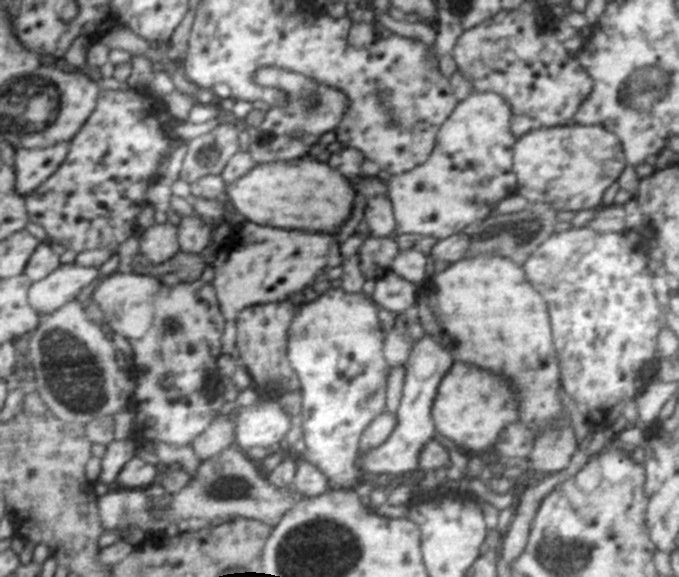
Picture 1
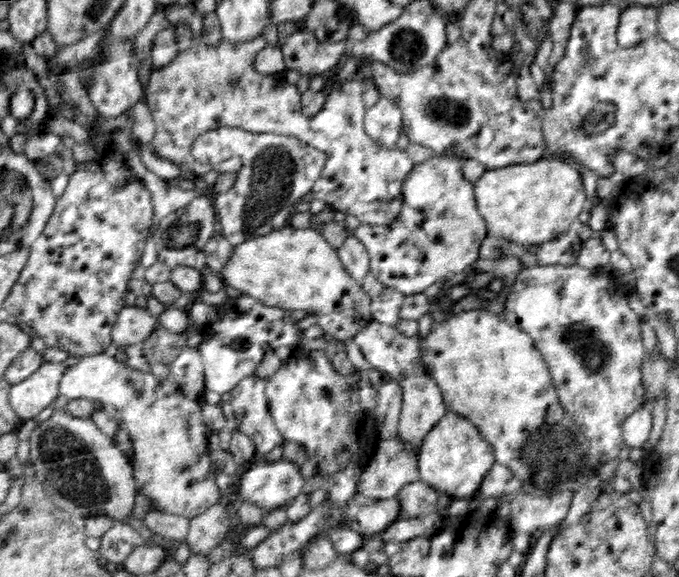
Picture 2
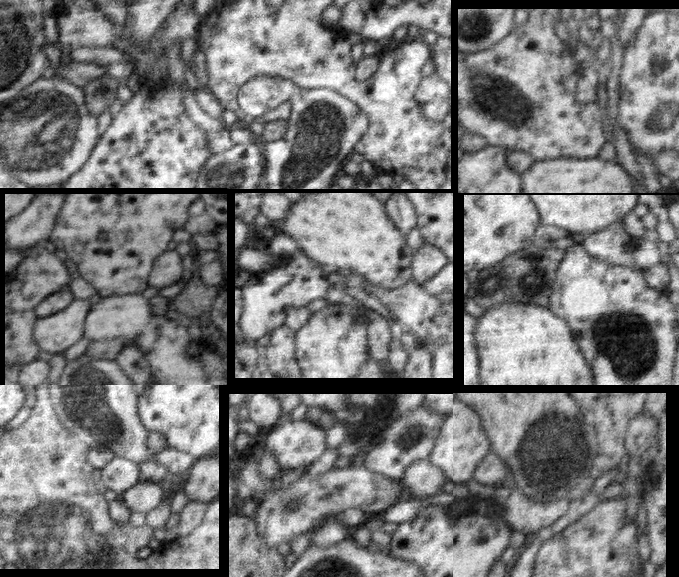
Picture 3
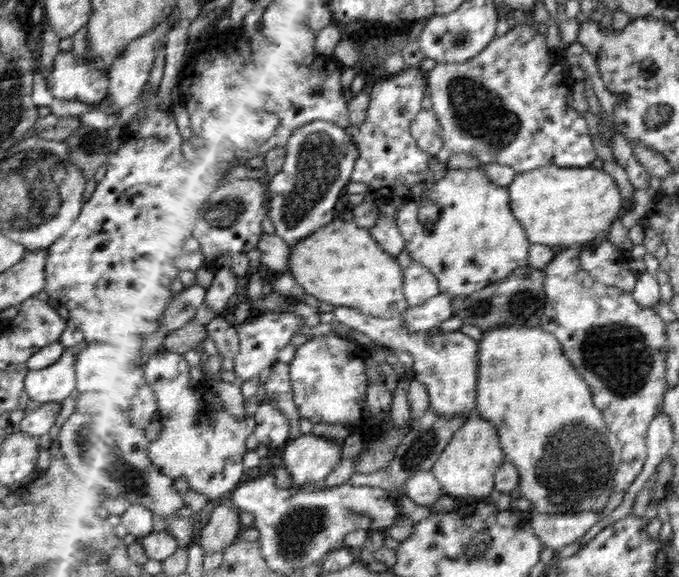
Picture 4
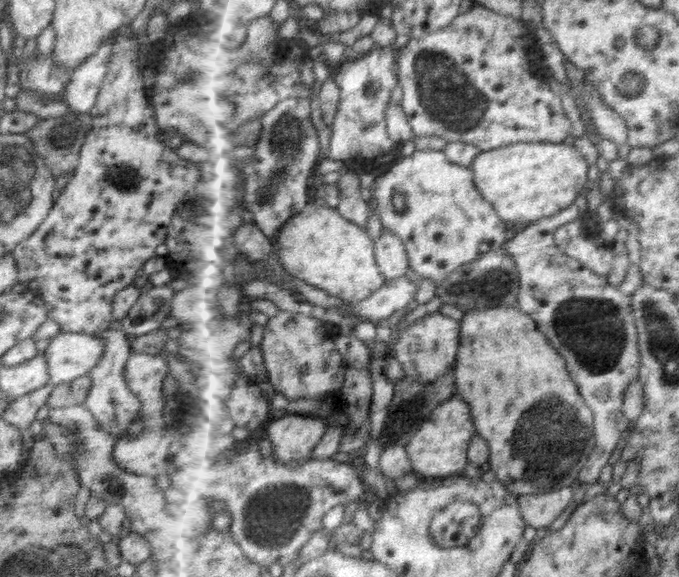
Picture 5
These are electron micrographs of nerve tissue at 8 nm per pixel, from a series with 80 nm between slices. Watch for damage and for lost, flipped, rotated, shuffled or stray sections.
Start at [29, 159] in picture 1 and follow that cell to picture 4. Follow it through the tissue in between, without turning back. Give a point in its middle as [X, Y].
[26, 280]

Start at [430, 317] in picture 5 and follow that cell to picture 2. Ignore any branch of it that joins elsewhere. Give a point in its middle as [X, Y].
[399, 357]

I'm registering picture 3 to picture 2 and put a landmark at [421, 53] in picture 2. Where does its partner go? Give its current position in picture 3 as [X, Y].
[487, 38]

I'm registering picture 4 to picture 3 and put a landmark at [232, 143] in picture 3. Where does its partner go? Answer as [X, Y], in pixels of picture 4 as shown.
[228, 179]

